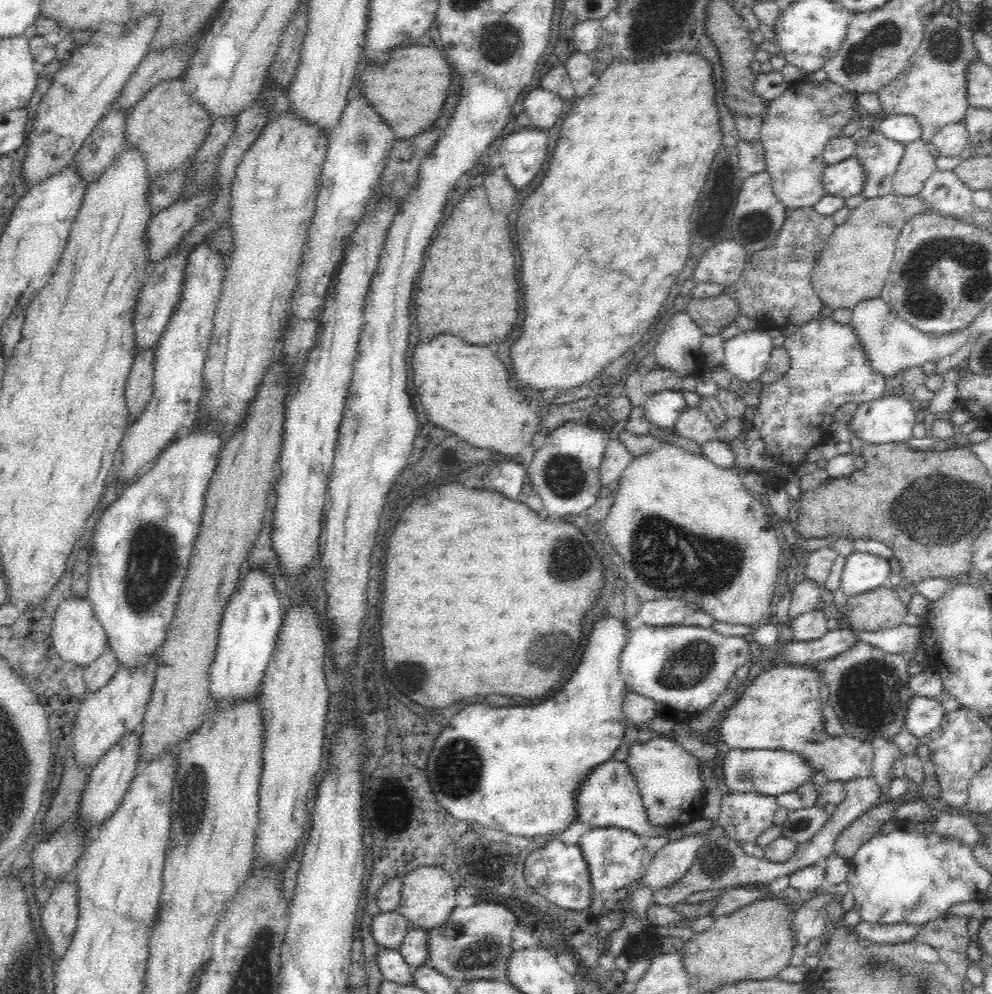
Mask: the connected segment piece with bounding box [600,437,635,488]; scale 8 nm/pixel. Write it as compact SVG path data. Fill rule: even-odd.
M620 439L611 440L604 454L604 461L600 464L600 480L604 488L614 480L619 481L622 473L635 460L635 456L628 451L628 445Z

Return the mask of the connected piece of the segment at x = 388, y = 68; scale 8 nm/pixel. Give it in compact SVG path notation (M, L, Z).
M409 44L392 52L390 64L360 69L355 82L366 93L374 109L392 127L394 136L397 139L407 139L432 128L432 124L443 113L442 108L446 104L454 78L452 63L442 50L432 44Z

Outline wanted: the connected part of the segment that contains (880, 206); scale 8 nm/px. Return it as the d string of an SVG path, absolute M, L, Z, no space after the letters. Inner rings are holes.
M894 194L884 197L879 197L876 199L867 199L866 202L864 202L859 208L852 209L850 212L850 216L848 216L848 220L844 222L843 225L838 225L836 227L836 231L834 232L834 235L828 240L828 243L826 244L826 247L824 248L823 253L820 254L820 257L816 261L816 264L814 265L814 268L812 268L811 272L811 285L813 286L813 289L816 291L816 294L820 297L820 300L823 302L824 305L828 306L830 310L853 310L859 302L862 302L864 300L872 300L872 298L878 298L880 296L880 293L882 292L882 288L884 284L886 284L886 280L888 280L888 276L890 274L891 270L891 264L893 261L893 255L895 252L895 238L901 228L903 227L906 222L909 222L913 217L916 217L919 213L935 213L940 211L935 211L931 206L929 206L929 203L917 196L912 197L898 197Z

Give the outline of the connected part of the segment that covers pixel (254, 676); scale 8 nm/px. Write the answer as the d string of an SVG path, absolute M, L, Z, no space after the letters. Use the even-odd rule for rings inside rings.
M244 562L219 622L215 658L209 673L209 692L213 702L248 697L259 691L264 669L274 651L282 613L274 578L264 566L249 568Z

